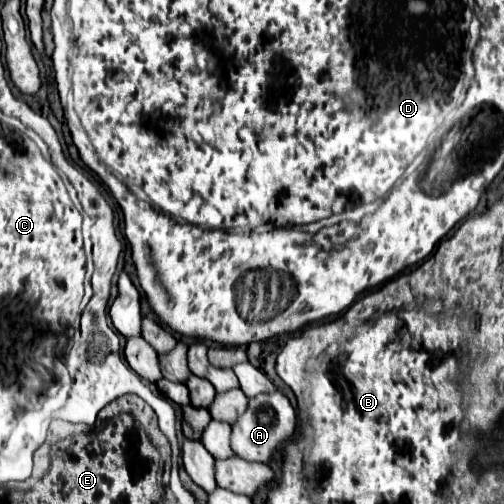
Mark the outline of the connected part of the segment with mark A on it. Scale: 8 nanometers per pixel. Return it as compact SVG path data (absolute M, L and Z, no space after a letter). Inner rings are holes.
M262 393L258 397L248 399L246 413L238 417L232 425L232 451L248 461L262 461L268 463L272 455L280 449L280 445L294 435L296 429L296 411L290 405L290 401L280 393Z

